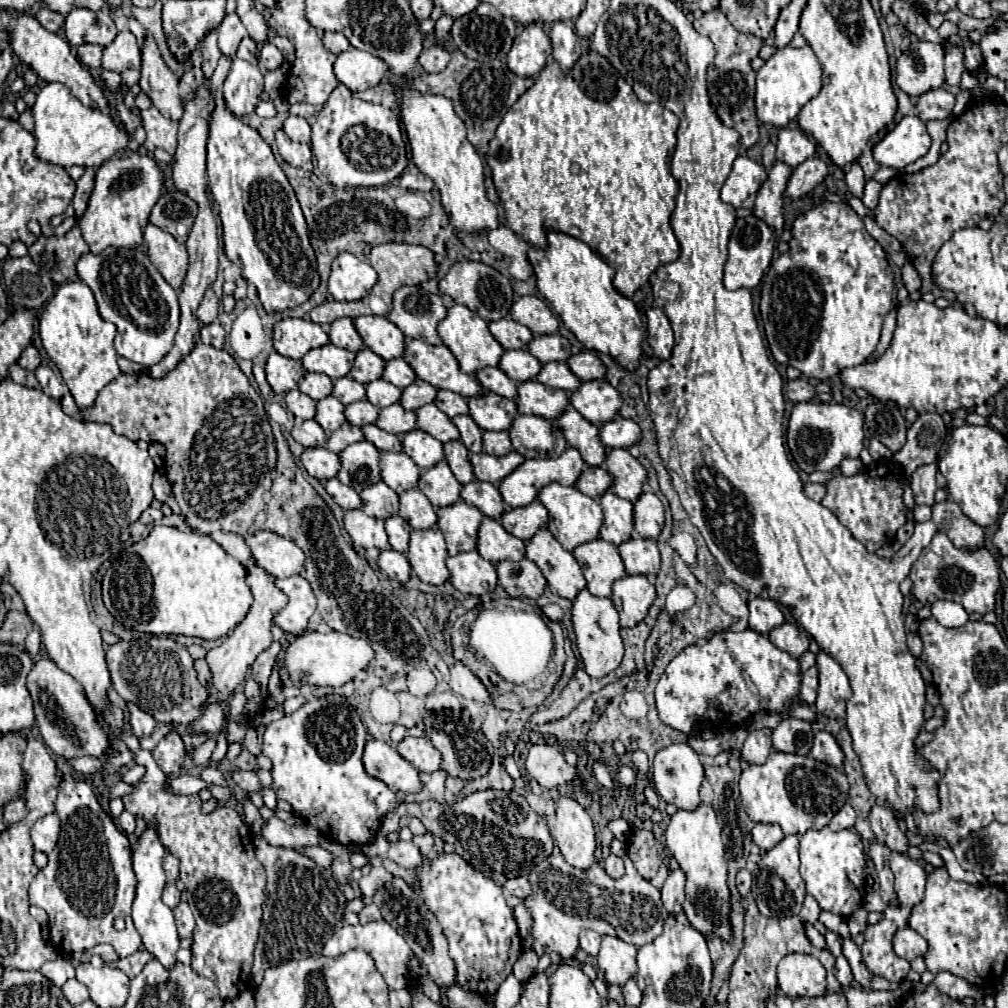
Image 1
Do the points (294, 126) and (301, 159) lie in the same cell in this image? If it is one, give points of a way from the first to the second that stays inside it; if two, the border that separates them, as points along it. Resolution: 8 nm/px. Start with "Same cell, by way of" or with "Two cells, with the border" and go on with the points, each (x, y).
Two cells, with the border (282, 129), (293, 141), (304, 144), (310, 144)

